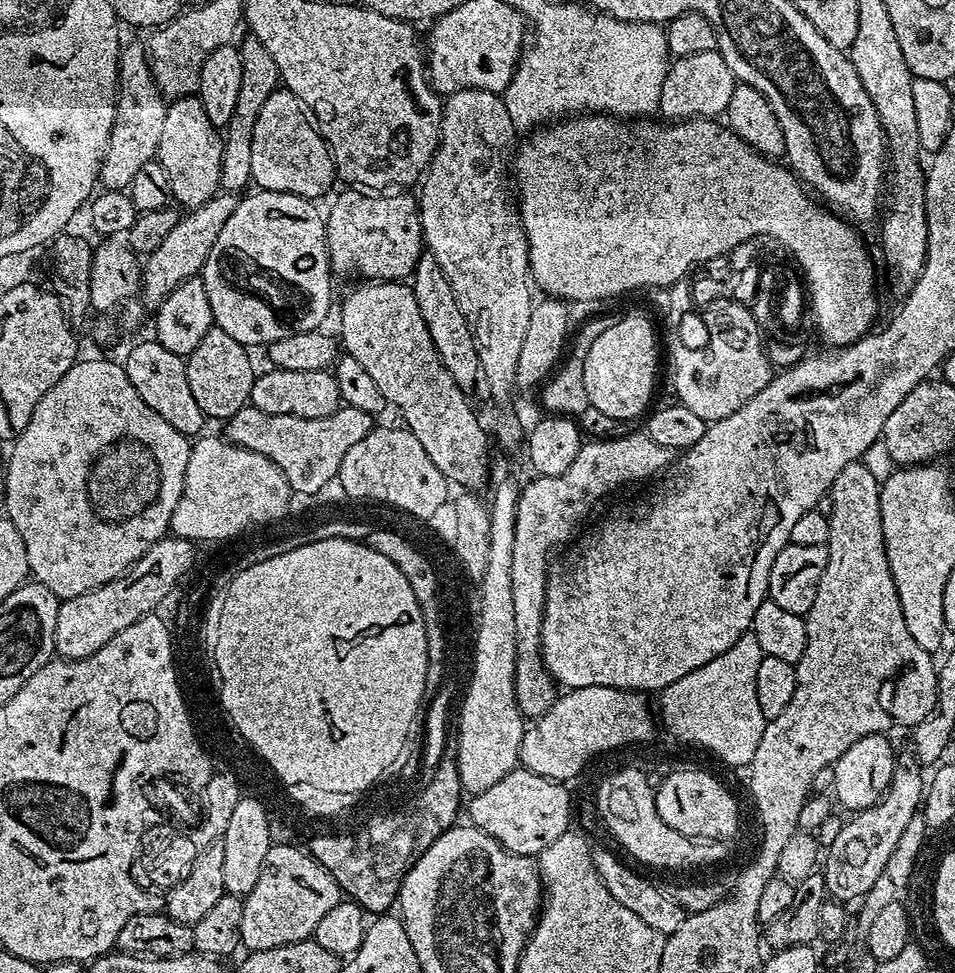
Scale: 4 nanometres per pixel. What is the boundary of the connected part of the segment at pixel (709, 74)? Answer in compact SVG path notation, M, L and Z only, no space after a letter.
M719 49L675 57L668 67L666 81L662 84L659 113L663 113L663 117L668 120L719 117L718 114L723 115L727 111L737 83Z

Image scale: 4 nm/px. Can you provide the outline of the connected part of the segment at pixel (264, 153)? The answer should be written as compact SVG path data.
M277 90L270 94L270 98L266 98L266 106L262 106L258 122L254 122L250 170L257 189L265 192L289 192L309 198L322 195L334 181L336 166L332 163L328 143L293 92Z

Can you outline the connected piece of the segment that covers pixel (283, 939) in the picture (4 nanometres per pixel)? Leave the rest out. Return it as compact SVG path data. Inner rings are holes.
M295 843L273 844L266 854L266 862L262 866L262 874L258 874L258 882L254 882L254 890L250 890L244 897L240 942L245 949L261 952L274 946L286 946L290 942L309 939L315 933L318 921L342 899L336 879L303 847L298 847Z

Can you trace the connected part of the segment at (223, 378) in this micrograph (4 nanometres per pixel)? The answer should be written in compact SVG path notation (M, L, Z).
M213 326L198 342L198 346L186 357L186 378L190 381L190 390L209 421L226 422L238 410L242 410L252 399L252 387L256 381L257 369L252 369L249 349L234 342L226 330Z

